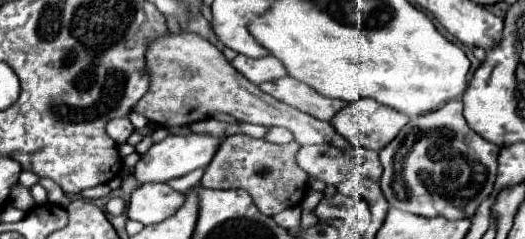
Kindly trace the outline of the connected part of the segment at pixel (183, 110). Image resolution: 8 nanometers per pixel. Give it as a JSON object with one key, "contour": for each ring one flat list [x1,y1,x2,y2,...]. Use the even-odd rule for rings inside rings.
{"contour":[[168,32,162,38,150,40,146,50,146,66,150,74,150,88,132,110,148,118,150,122,156,122,156,126,190,126,194,122,212,118,216,112,224,112,232,114,236,120,242,122,288,128,296,136,298,144,330,142,334,146,340,146,352,156,354,162,364,164,364,174,368,174,372,180,380,180,382,166,374,152,352,146,346,138,336,134,330,122,312,118,310,114,304,114,268,96,256,84,248,82,244,74,234,70,234,66,224,58,224,54,216,46,212,46,208,40,194,32]]}

